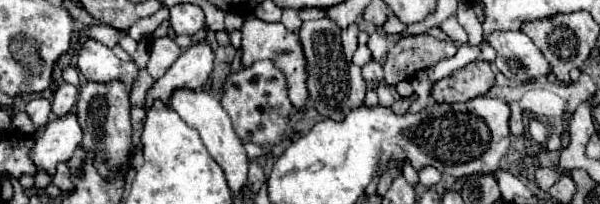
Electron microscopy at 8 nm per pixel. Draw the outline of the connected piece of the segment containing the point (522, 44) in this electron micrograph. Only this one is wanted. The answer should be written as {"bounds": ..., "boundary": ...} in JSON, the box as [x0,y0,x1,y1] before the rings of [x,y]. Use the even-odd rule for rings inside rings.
{"bounds":[487,31,551,81],"boundary":[[[521,31],[491,33],[487,43],[497,51],[497,69],[511,81],[529,81],[551,73],[549,63],[541,57],[541,51]]]}

